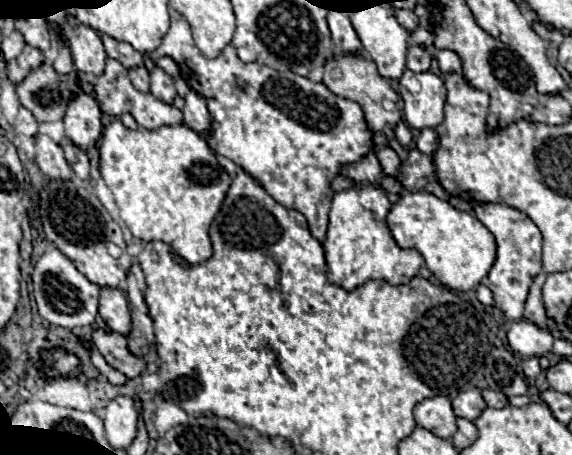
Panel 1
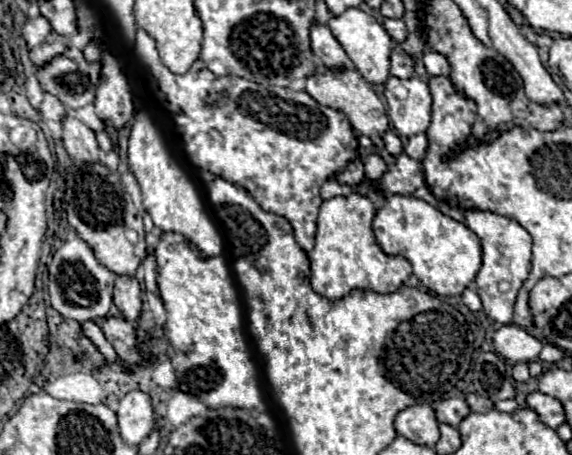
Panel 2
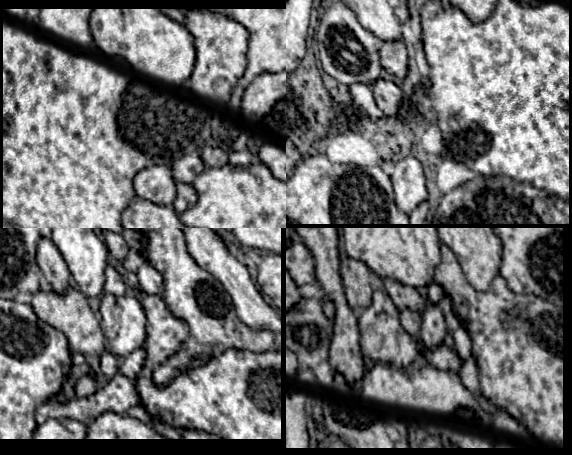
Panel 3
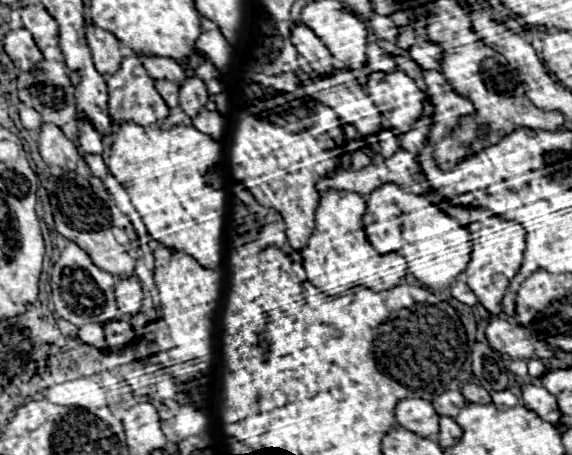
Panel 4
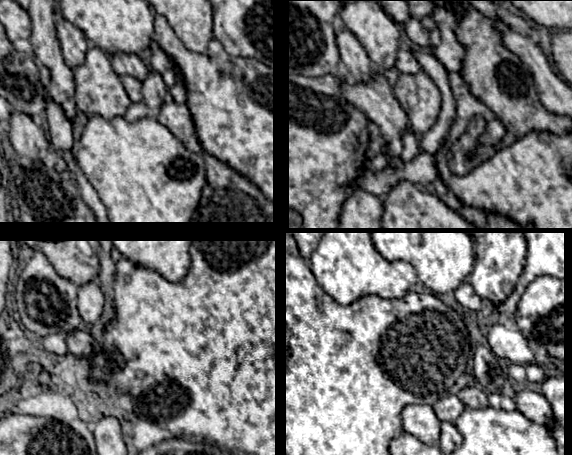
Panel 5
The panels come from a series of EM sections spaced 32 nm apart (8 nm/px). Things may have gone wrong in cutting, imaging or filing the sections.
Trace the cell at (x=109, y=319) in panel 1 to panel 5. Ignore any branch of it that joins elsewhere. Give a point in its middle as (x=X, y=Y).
(x=90, y=298)

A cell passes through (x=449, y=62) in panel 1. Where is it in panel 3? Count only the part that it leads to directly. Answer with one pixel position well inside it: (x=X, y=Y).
(x=150, y=280)

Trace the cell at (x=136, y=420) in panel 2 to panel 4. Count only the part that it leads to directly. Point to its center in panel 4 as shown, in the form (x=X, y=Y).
(x=141, y=421)

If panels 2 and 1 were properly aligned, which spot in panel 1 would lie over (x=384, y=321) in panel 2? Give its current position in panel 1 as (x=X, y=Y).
(x=399, y=314)

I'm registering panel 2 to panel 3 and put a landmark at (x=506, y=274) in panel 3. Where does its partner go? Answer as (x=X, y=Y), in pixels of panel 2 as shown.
(x=206, y=57)

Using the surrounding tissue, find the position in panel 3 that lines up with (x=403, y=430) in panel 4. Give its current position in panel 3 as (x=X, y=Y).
(x=140, y=201)

